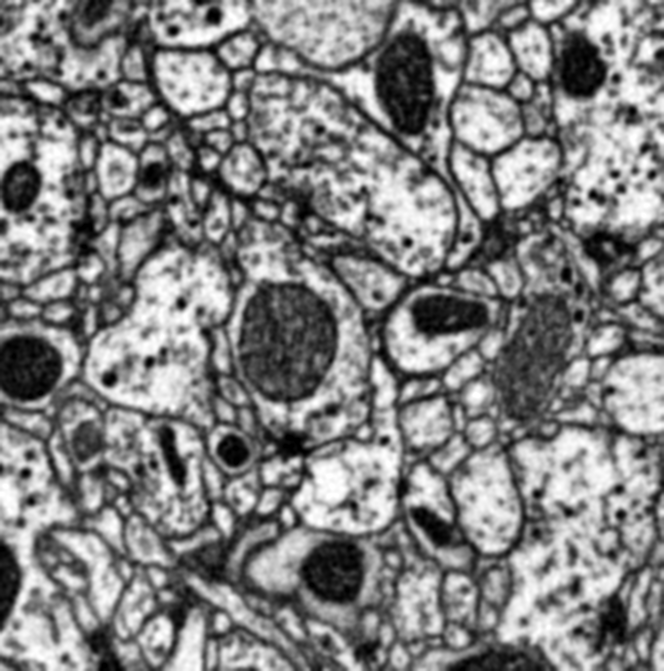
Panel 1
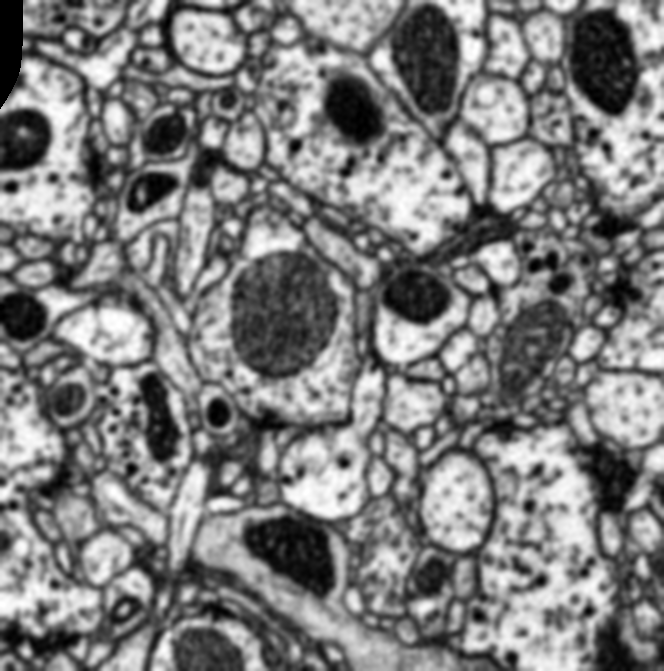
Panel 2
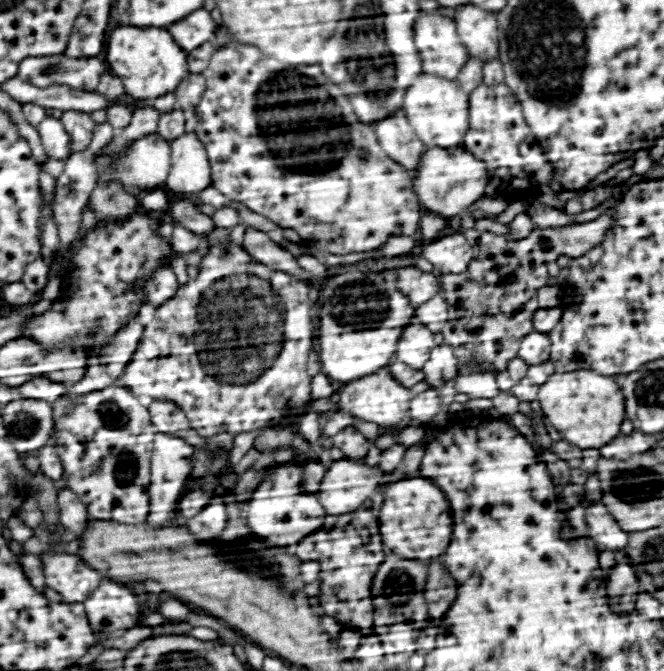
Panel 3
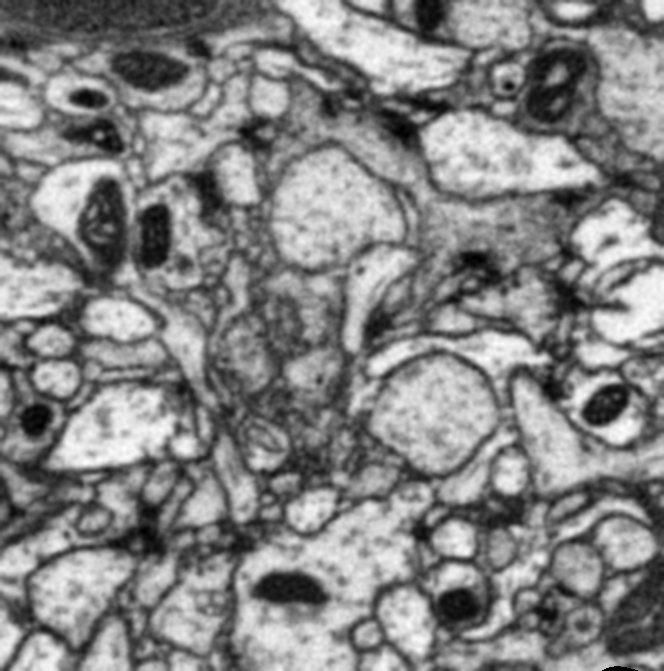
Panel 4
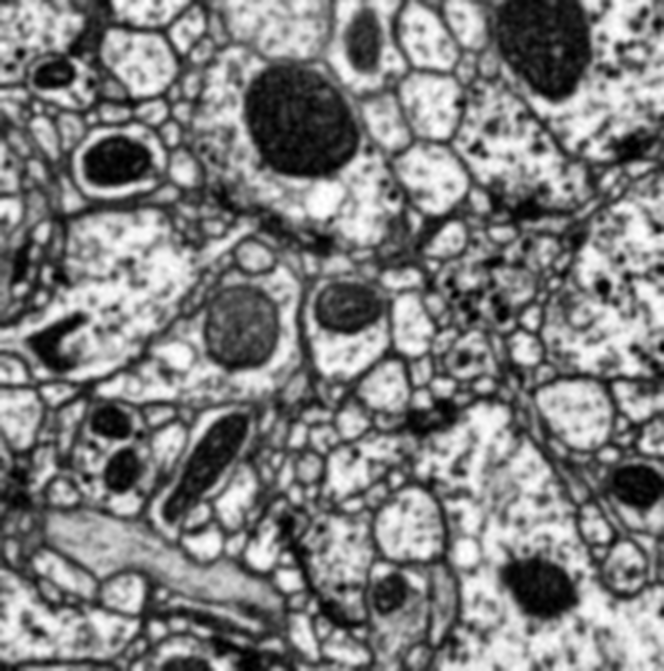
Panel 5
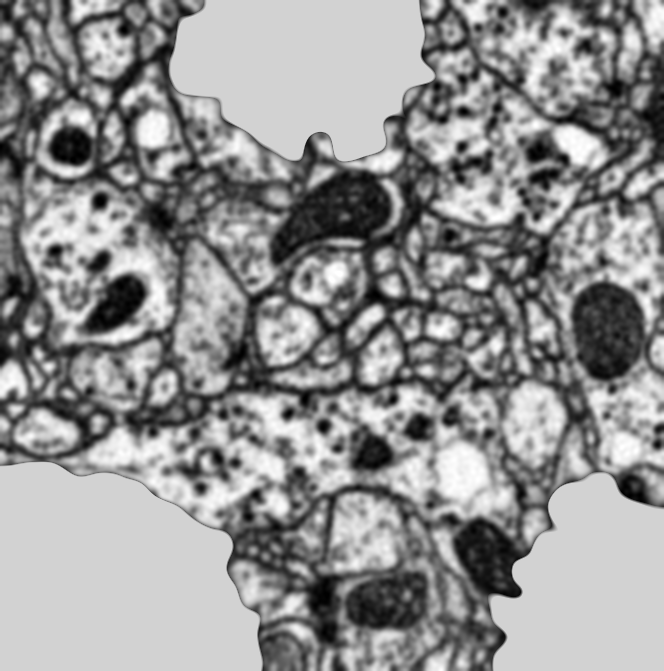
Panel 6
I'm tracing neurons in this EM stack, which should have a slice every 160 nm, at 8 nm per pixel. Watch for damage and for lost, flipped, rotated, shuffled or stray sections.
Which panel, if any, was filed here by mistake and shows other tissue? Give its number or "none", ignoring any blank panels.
4

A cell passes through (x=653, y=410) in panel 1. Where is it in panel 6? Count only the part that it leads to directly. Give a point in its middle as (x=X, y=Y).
(x=535, y=415)

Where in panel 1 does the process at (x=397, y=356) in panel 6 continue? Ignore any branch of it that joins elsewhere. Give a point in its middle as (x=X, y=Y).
(x=427, y=425)

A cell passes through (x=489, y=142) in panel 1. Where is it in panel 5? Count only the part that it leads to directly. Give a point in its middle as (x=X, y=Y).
(x=434, y=103)

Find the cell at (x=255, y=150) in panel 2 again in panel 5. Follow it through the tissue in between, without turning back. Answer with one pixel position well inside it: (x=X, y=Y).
(x=186, y=173)

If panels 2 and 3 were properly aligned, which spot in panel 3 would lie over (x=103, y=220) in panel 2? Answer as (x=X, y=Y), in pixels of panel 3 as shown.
(x=56, y=244)

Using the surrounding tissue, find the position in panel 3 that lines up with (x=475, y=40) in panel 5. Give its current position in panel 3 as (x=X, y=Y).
(x=475, y=40)

